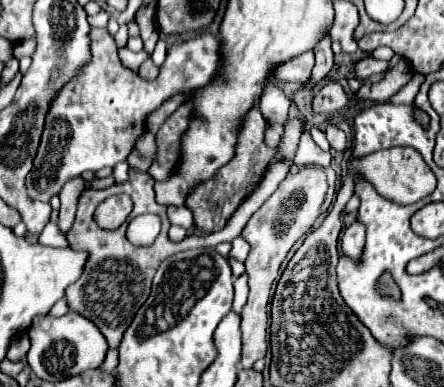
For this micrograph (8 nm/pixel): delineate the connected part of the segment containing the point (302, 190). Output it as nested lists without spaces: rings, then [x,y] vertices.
[[[292,164],[288,170],[288,176],[276,192],[264,202],[264,206],[258,208],[258,212],[252,214],[248,224],[242,230],[242,238],[252,246],[244,266],[248,274],[248,302],[242,310],[242,368],[252,368],[252,364],[266,356],[268,350],[268,300],[272,296],[272,286],[278,278],[278,268],[282,260],[286,258],[288,250],[294,246],[294,242],[304,236],[316,218],[322,214],[322,204],[326,202],[328,188],[334,184],[336,174],[330,168],[320,166],[298,166]]]

